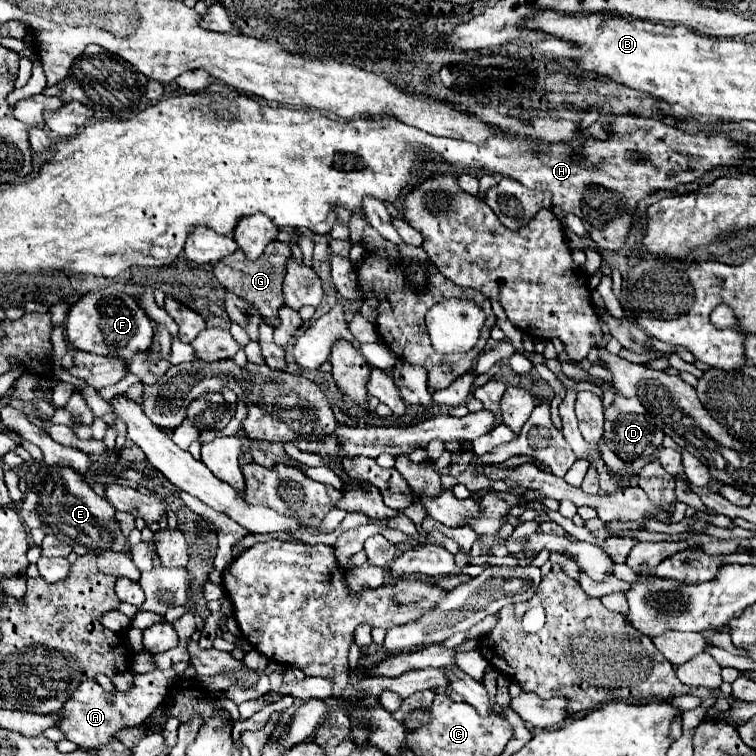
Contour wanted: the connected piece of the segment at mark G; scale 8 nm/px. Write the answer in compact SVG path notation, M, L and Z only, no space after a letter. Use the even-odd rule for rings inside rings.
M275 240L275 242L267 244L265 252L257 260L249 260L249 258L245 258L243 250L235 250L235 254L229 254L229 256L221 258L213 266L213 274L215 274L215 278L227 290L231 290L231 292L239 294L243 300L251 302L261 312L261 316L265 318L265 322L277 326L279 324L277 310L283 306L283 290L281 290L281 284L283 284L285 264L287 264L287 258L289 256L291 256L289 244Z

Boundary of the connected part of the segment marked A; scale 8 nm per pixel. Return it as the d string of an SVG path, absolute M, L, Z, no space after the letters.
M169 668L163 672L153 670L147 674L133 674L133 676L135 676L133 688L125 694L105 692L95 682L95 678L83 678L81 686L71 694L71 698L61 708L63 722L59 724L59 728L65 732L65 738L75 742L79 748L97 748L111 742L119 730L143 724L147 716L151 716L151 712L163 702L163 698L169 692L169 686L173 686L179 678L175 668Z

